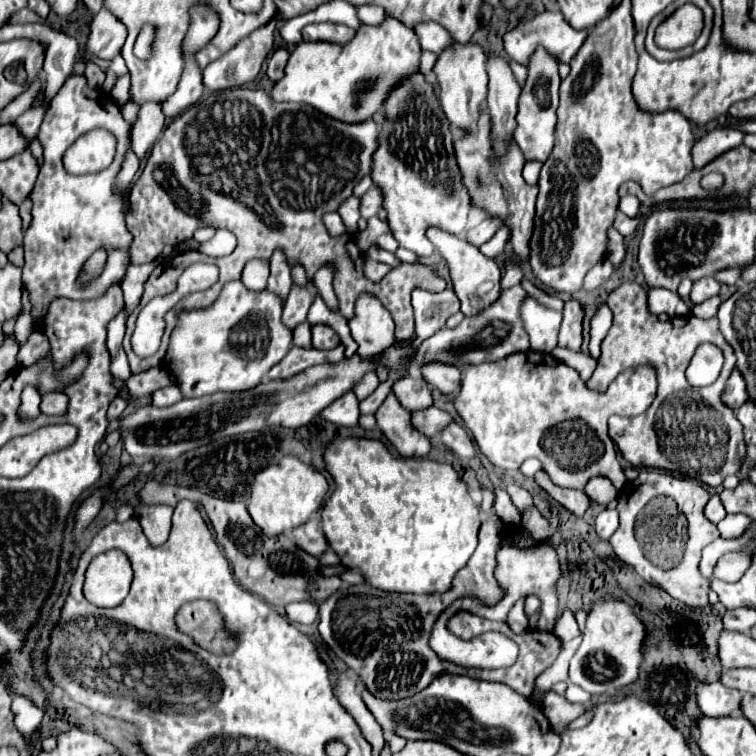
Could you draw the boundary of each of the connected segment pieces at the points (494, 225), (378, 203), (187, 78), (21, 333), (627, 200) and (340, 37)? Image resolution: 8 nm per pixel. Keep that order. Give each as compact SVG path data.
M490 217L490 219L482 221L478 227L466 231L466 237L468 237L470 243L474 243L476 247L480 247L482 243L490 241L490 237L494 237L494 233L496 233L500 227L502 227L502 219L492 219L492 217Z
M370 187L370 191L362 197L362 217L370 219L374 215L378 215L378 211L382 209L382 191L378 191L378 187Z
M186 57L186 71L182 75L182 81L178 83L176 93L162 103L163 114L168 119L178 117L178 113L184 113L190 105L198 103L202 93L202 73L200 69L194 69L194 57Z
M24 291L24 309L22 309L22 315L16 321L16 343L18 345L22 345L26 341L26 337L32 333L32 327L34 327L34 321L32 321L32 315L30 315L28 291Z
M632 195L622 197L622 201L620 201L620 211L626 213L628 217L636 217L638 211L640 211L640 201L638 201L636 197L632 197Z
M312 23L302 29L304 41L330 41L330 43L348 43L354 37L354 29L338 23Z

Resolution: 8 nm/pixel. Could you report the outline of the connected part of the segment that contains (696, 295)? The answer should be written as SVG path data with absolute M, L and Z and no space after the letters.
M702 277L698 279L694 285L692 285L692 293L690 293L690 299L692 303L702 303L714 295L718 295L720 291L720 283L714 279L714 277Z

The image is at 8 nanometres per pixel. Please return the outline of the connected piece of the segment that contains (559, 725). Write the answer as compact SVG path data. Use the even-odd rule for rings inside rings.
M548 691L544 697L544 715L550 719L552 727L556 733L564 733L566 727L580 715L584 713L584 705L572 705L564 697L556 695L554 691Z

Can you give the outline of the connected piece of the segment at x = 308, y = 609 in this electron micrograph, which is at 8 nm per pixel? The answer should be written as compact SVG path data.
M288 603L286 605L286 617L288 621L305 625L312 624L318 616L319 606L312 603Z

